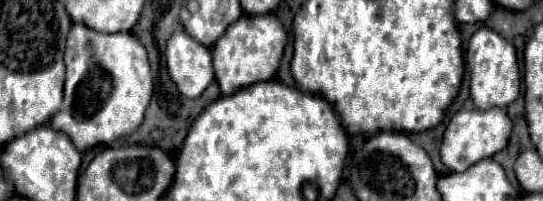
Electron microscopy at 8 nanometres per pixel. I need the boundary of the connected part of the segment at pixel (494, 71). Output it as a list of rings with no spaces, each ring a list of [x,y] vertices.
[[[488,27],[478,29],[468,45],[466,65],[470,69],[470,97],[478,109],[508,107],[520,93],[520,71],[512,43]]]

